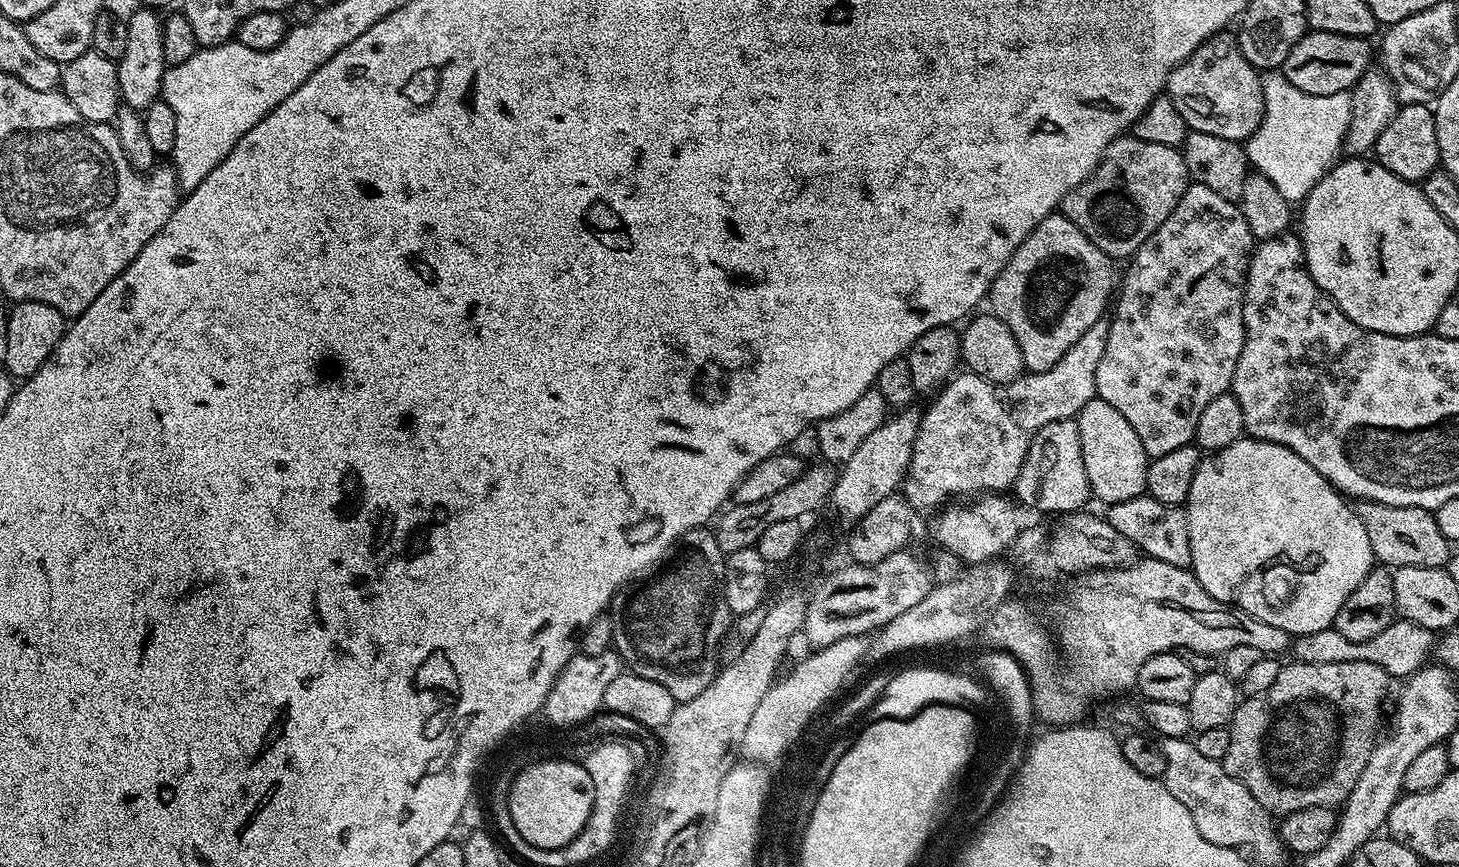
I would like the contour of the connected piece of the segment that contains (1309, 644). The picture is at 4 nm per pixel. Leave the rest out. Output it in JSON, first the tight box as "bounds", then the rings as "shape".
{"bounds":[1290,618,1434,678],"shape":[[[1403,618],[1393,619],[1382,634],[1370,638],[1366,642],[1350,642],[1338,634],[1335,626],[1326,630],[1318,630],[1314,634],[1302,634],[1295,637],[1290,644],[1290,652],[1293,652],[1295,659],[1302,664],[1325,664],[1326,662],[1350,662],[1351,660],[1361,660],[1371,664],[1380,664],[1387,670],[1389,677],[1408,678],[1413,673],[1419,672],[1425,667],[1427,660],[1434,652],[1433,629],[1426,626],[1418,626],[1414,622]]]}

